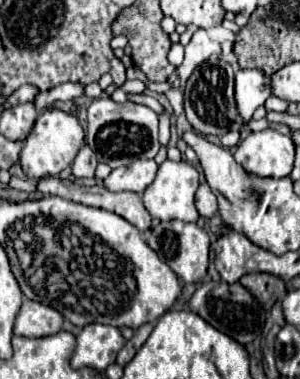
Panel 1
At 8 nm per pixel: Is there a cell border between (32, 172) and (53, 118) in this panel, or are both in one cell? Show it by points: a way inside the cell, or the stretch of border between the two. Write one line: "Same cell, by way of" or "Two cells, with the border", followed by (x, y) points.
Same cell, by way of (34, 166)

